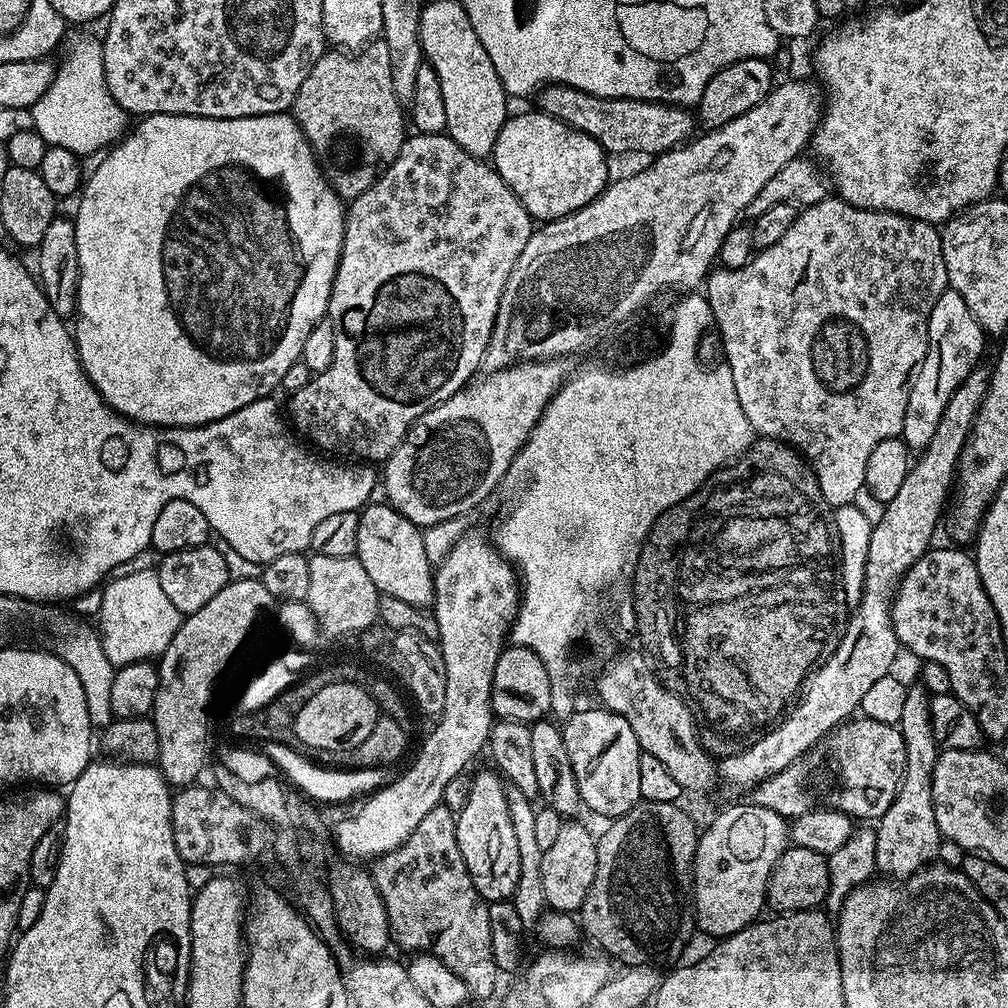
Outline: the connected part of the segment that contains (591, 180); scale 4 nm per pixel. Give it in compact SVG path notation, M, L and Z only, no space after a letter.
M539 110L533 112L520 112L509 115L498 134L498 142L494 142L490 160L496 173L510 186L510 190L522 202L528 215L536 222L560 220L586 206L595 196L600 195L610 183L608 176L608 160L604 147L590 134L582 134L582 130L574 130L566 122L554 118L550 114Z

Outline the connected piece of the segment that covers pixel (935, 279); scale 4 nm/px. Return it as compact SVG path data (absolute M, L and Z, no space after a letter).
M829 198L817 204L807 205L803 210L797 211L794 226L790 226L790 230L786 230L786 234L782 234L782 238L778 238L778 242L774 242L774 246L759 249L759 251L753 255L752 259L748 261L746 266L742 266L741 268L716 266L709 271L706 277L708 305L712 311L715 331L719 333L720 340L723 344L723 359L726 361L726 366L734 378L734 390L738 390L738 406L742 406L742 414L746 414L747 418L749 418L753 433L759 434L761 437L769 440L779 440L781 444L795 448L796 451L808 461L812 471L816 474L816 481L820 487L822 498L825 502L832 505L833 509L843 504L853 503L853 501L857 499L855 496L858 495L859 492L862 492L864 479L866 478L866 461L870 459L870 454L874 451L874 446L878 446L878 442L895 440L900 436L902 422L906 418L906 402L908 401L910 377L915 373L916 369L920 367L920 363L923 362L924 355L928 349L928 319L930 318L930 310L934 310L934 302L938 302L938 298L947 288L948 275L946 274L946 262L942 254L940 232L937 231L933 225L927 224L925 220L911 220L908 216L899 216L893 212L874 212L870 208L859 208L839 198Z

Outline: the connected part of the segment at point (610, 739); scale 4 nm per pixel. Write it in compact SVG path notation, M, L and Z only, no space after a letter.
M603 706L595 707L581 707L568 720L563 721L566 754L570 754L570 766L578 782L581 805L600 816L615 818L626 814L641 801L638 762L642 749L626 718L609 712Z

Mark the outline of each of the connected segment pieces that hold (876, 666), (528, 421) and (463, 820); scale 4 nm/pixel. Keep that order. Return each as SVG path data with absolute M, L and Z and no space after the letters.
M978 366L968 375L966 382L962 382L958 390L950 394L950 402L946 402L946 410L942 410L942 418L930 438L930 446L923 448L911 461L898 495L883 505L881 512L884 513L880 517L875 517L866 555L861 602L851 609L852 617L844 628L844 637L836 649L831 649L832 657L830 652L827 659L811 673L806 691L795 701L796 709L794 704L783 719L773 723L746 750L719 761L719 779L725 780L730 787L745 790L757 788L766 778L797 763L804 758L800 756L806 755L819 740L821 743L832 729L840 727L859 709L866 690L870 690L878 678L893 671L892 663L896 655L902 652L901 642L892 625L894 593L910 566L914 566L914 562L933 547L932 535L936 532L936 522L939 518L941 521L940 510L947 498L949 501L949 490L960 463L960 455L964 452L965 444L969 443L982 398L986 396L989 375L987 367Z
M564 358L526 360L523 364L511 364L509 368L488 372L485 380L477 379L469 383L450 398L446 398L446 402L426 410L426 414L422 414L412 423L402 442L383 465L382 492L384 488L388 495L385 496L387 503L421 529L463 517L463 512L478 507L499 486L500 479L508 476L513 458L527 442L544 412L544 407L568 379L568 364L569 361Z
M499 772L475 773L470 798L456 818L458 850L466 862L466 870L485 901L507 900L518 886L520 863L514 826L510 826L510 806L506 806L506 784Z

